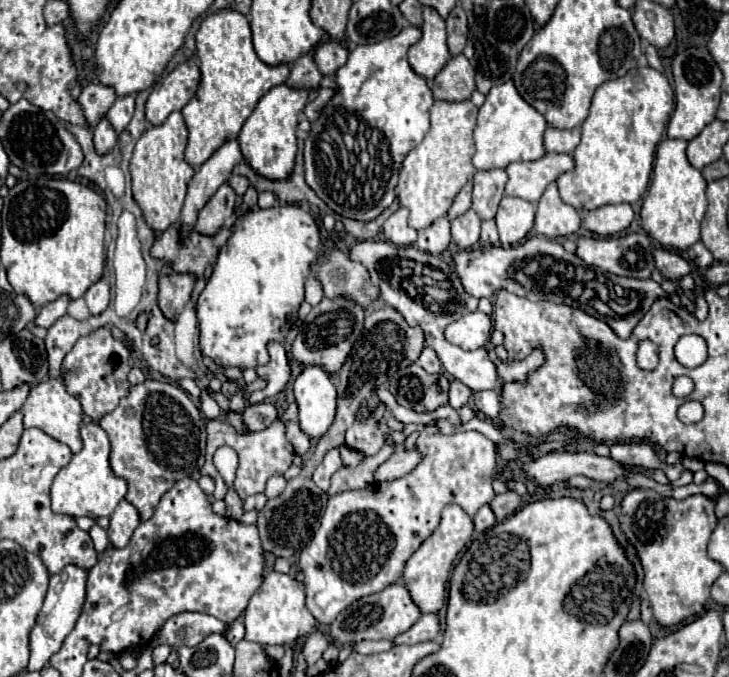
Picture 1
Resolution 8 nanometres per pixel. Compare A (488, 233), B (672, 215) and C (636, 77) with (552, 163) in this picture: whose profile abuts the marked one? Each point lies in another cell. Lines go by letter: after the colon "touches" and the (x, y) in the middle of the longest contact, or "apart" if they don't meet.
A: apart
B: apart
C: touches (568, 170)

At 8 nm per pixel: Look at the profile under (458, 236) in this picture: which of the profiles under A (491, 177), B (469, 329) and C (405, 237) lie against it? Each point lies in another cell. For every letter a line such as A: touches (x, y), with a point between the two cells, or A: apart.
A: touches (476, 213)
B: apart
C: apart

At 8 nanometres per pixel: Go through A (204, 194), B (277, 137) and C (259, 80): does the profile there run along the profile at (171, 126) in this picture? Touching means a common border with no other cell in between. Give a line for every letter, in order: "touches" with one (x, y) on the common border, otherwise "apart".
A: touches (185, 195)
B: apart
C: touches (186, 141)

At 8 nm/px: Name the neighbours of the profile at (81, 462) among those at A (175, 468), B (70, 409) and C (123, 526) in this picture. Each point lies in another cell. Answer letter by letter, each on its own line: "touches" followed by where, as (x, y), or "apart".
A: touches (109, 459)
B: touches (81, 438)
C: touches (115, 507)

